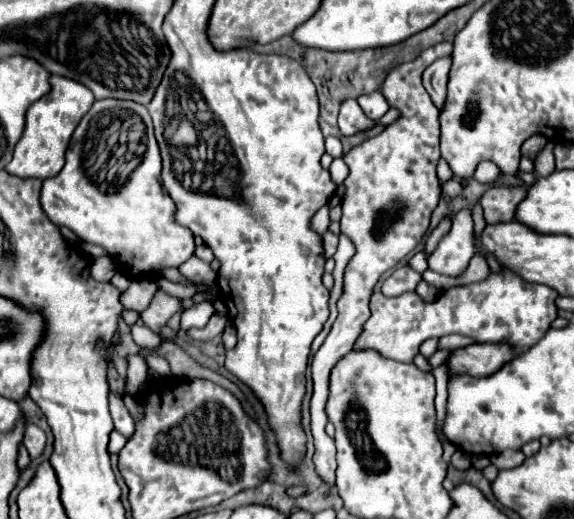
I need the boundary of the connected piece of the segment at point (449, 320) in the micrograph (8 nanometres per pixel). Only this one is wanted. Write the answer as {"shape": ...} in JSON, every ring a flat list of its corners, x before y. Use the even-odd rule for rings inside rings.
{"shape":[[502,271,500,275,492,273,486,281,482,283,472,283,472,285,462,285,462,287,452,287,446,289,434,303,424,303,416,293,406,293,400,297,384,297,382,293,374,293,370,299,370,319,364,323,364,331,360,339,356,341,356,349,376,349,380,355,394,359,394,361,408,361,408,357,418,353,418,345,424,339,430,337,442,337,450,333,466,335,472,337,476,343,508,343,512,349,520,351,522,347,534,345,552,325,556,319,556,305,554,299,558,293,546,285,530,285,516,277,512,271]]}

